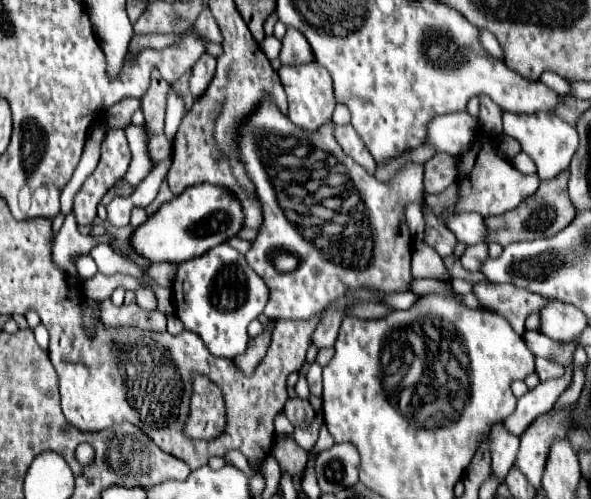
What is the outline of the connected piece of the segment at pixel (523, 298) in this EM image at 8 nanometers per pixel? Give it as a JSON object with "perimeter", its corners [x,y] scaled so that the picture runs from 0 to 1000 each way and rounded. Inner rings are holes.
{"perimeter":[[[827,563],[804,567],[800,587],[817,619],[827,619],[854,635],[868,663],[878,671],[888,663],[888,635],[895,627],[909,627],[915,611],[926,603],[922,595],[895,587],[892,579],[871,571],[838,571]]]}

